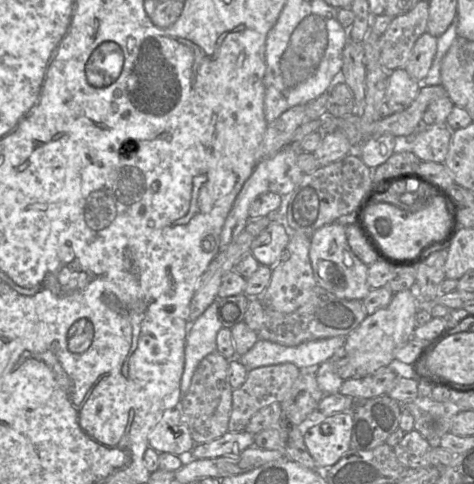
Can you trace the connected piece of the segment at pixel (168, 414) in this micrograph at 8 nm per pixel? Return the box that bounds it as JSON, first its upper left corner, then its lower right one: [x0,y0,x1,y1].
[148,408,196,455]

